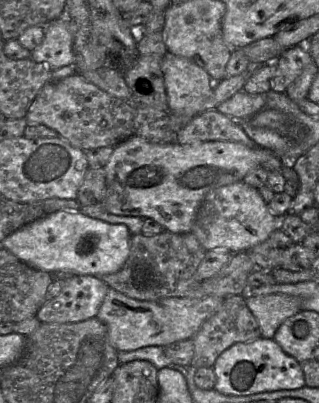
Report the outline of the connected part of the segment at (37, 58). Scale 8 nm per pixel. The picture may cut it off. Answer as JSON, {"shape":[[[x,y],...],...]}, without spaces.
{"shape":[[[61,16],[44,27],[42,42],[31,51],[31,59],[50,70],[75,65],[73,34],[66,16]]]}

